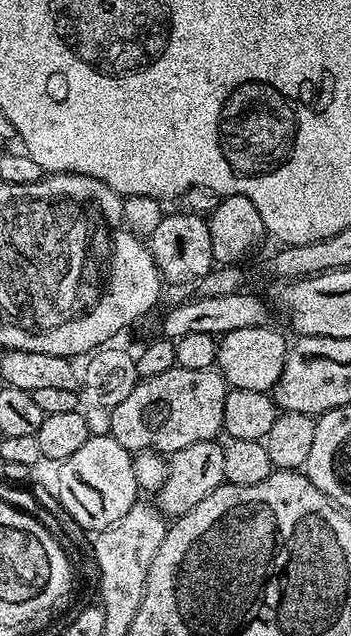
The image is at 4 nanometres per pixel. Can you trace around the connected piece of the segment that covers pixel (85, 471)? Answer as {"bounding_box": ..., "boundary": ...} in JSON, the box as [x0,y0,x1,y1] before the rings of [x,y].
{"bounding_box":[57,435,140,531],"boundary":[[[92,435],[84,447],[80,447],[80,451],[74,452],[57,466],[58,501],[87,531],[99,531],[116,524],[140,497],[140,488],[133,475],[133,463],[130,450],[125,449],[114,437]]]}

